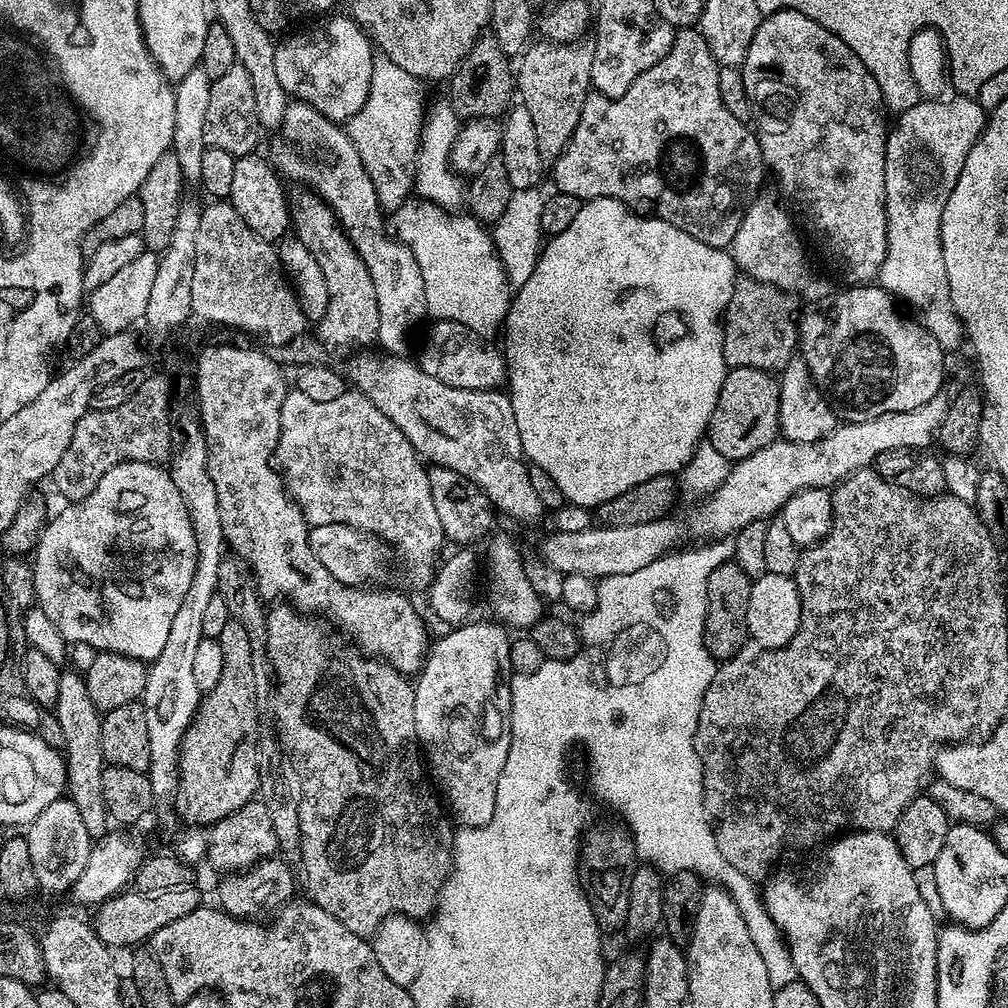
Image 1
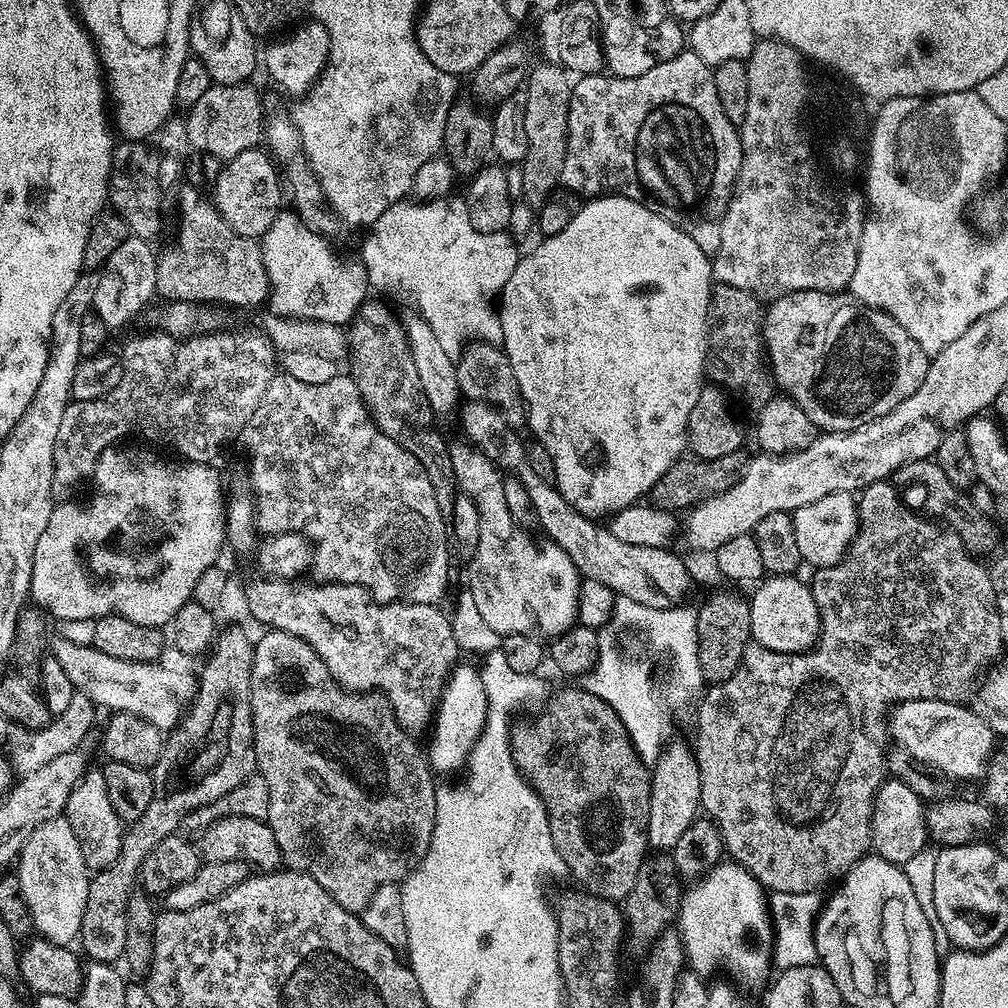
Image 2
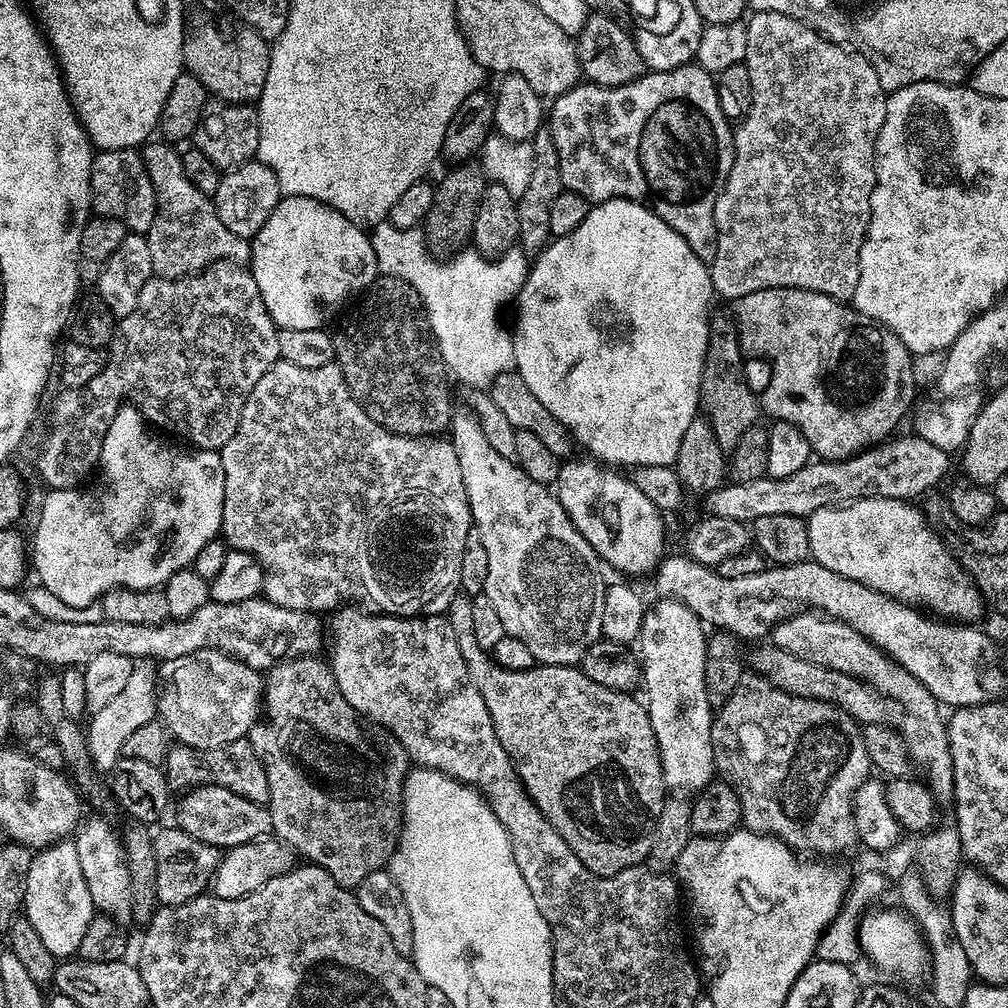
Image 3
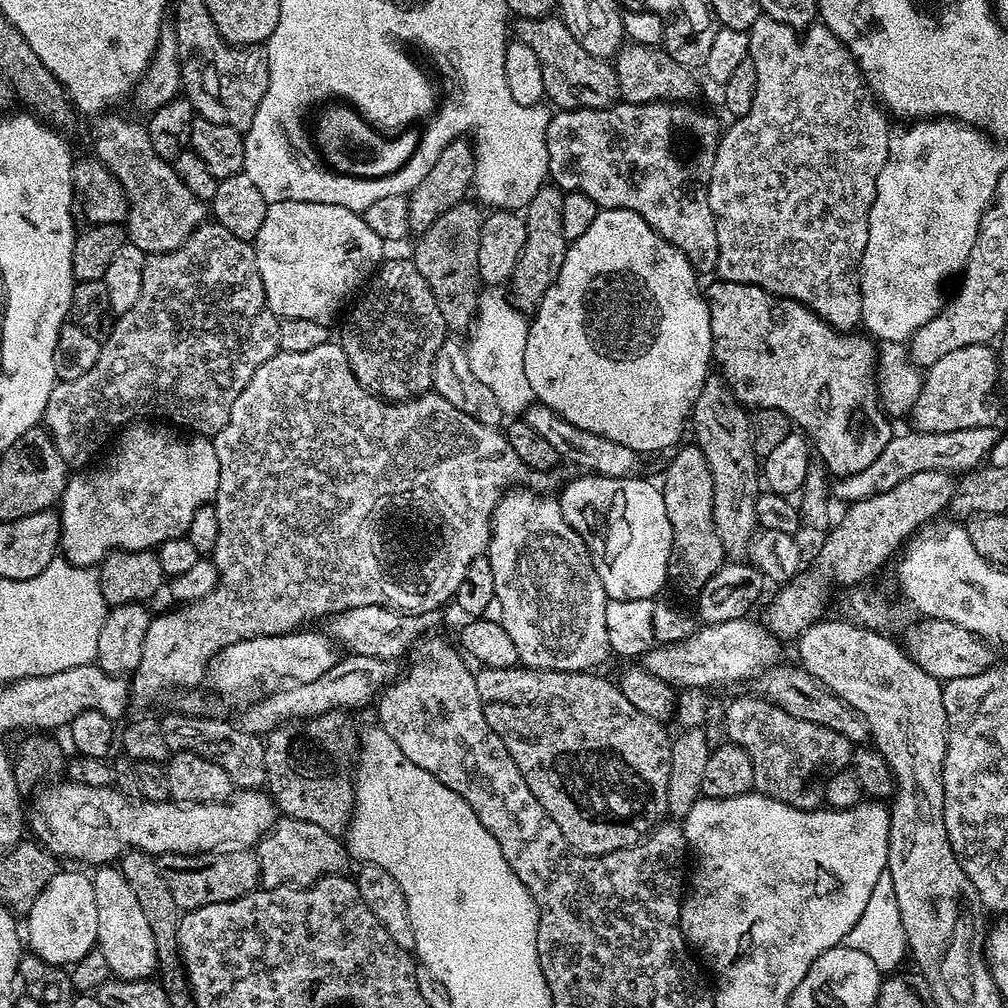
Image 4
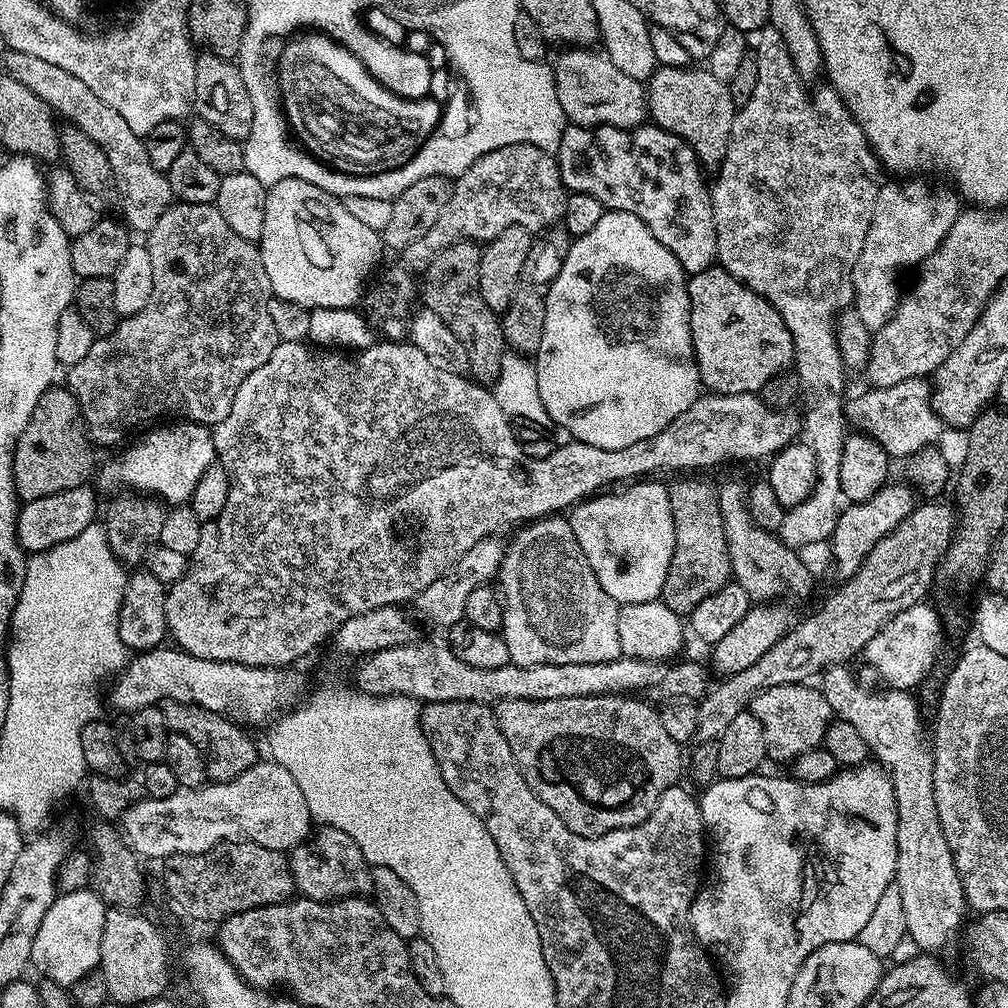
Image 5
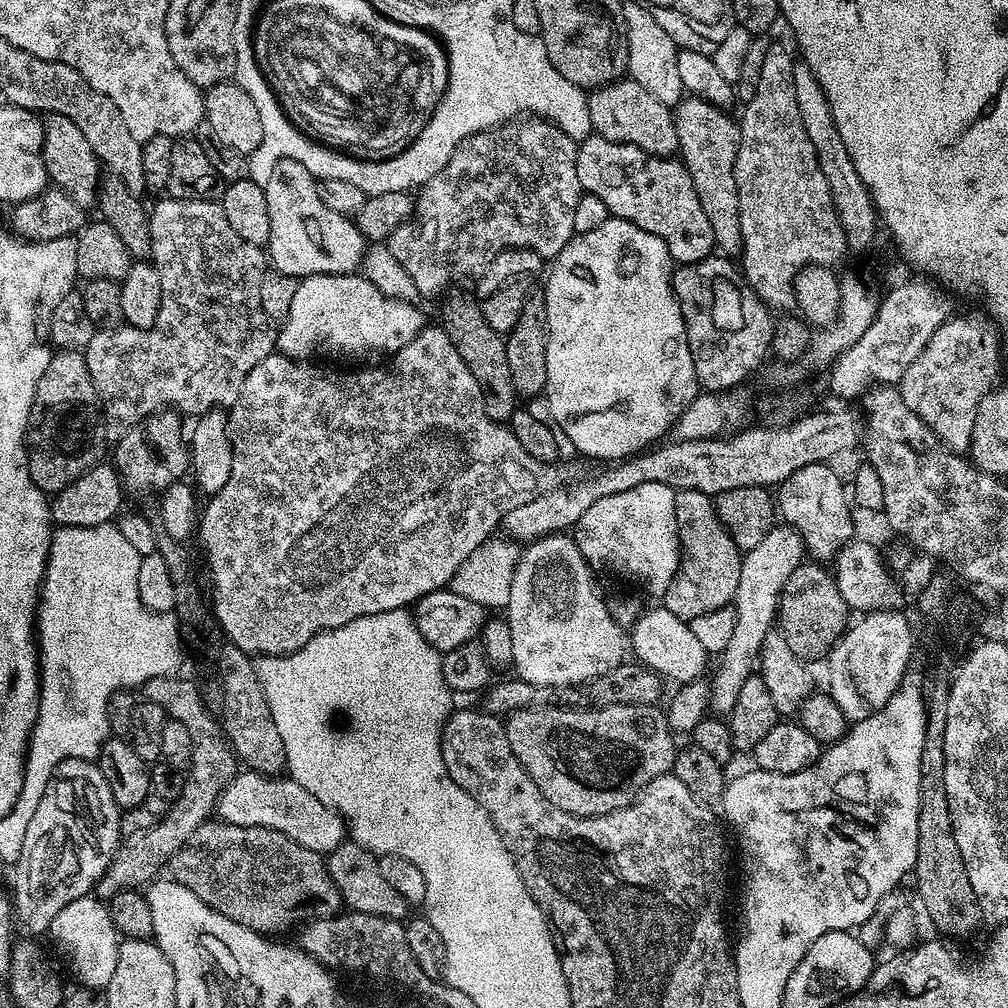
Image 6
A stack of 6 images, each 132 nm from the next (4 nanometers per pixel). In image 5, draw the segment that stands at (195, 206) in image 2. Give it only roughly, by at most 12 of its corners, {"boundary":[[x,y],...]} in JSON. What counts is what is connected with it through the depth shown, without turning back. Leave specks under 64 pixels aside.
{"boundary":[[11,50],[3,71],[106,150],[123,223],[148,233],[172,207],[143,139],[86,82]]}

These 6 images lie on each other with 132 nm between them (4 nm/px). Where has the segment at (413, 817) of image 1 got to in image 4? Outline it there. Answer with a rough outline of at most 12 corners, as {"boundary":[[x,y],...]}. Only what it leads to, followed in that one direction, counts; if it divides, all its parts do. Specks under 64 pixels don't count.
{"boundary":[[333,710],[264,740],[289,820],[340,834],[356,805],[358,732]]}

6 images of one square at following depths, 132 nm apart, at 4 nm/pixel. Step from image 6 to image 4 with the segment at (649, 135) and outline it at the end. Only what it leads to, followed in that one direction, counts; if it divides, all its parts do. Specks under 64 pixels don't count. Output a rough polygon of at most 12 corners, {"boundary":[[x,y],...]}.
{"boundary":[[555,15],[515,35],[538,54],[557,109],[611,108],[615,67],[586,54]]}

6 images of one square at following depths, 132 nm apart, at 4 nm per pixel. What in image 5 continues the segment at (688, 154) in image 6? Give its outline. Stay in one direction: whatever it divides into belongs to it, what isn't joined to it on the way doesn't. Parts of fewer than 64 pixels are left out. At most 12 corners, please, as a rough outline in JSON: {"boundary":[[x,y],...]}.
{"boundary":[[657,67],[651,123],[701,169],[726,158],[738,105],[707,67]]}

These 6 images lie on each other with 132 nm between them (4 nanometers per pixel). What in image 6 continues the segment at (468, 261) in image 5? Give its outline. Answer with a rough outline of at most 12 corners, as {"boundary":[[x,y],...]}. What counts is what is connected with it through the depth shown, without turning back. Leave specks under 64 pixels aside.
{"boundary":[[471,291],[443,297],[440,320],[482,390],[491,420],[518,397],[505,337]]}

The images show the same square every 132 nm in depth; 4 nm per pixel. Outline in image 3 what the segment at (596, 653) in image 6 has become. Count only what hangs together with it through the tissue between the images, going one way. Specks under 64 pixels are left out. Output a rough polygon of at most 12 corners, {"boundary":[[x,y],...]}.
{"boundary":[[451,419],[483,594],[536,664],[602,636],[596,552],[549,485]]}

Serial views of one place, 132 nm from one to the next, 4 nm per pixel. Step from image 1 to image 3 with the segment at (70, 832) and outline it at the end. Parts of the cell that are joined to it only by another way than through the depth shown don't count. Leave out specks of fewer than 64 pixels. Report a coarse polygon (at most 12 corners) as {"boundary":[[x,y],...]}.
{"boundary":[[75,839],[33,855],[22,912],[50,954],[79,953],[94,909]]}

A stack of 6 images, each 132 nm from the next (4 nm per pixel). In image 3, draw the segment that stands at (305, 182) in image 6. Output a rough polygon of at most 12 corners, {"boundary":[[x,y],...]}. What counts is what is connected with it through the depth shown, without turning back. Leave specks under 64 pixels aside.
{"boundary":[[284,196],[250,241],[277,329],[324,328],[378,277],[369,233]]}

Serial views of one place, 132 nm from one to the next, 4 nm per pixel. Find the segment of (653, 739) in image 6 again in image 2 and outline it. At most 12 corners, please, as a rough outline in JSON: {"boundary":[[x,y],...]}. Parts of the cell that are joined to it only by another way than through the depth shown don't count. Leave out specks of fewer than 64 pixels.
{"boundary":[[564,688],[511,733],[567,875],[623,902],[650,772],[602,698]]}

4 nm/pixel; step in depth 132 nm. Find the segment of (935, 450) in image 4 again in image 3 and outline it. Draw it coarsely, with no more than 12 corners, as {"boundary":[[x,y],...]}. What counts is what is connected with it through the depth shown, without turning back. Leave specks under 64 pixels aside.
{"boundary":[[919,434],[790,478],[728,482],[704,512],[739,524],[936,488],[949,453]]}

